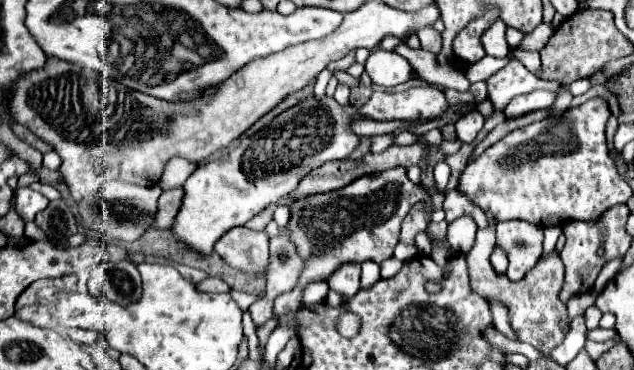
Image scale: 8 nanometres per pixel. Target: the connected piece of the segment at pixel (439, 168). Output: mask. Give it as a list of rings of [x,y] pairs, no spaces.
[[[438,163],[438,165],[434,167],[434,179],[436,179],[438,191],[442,193],[444,187],[446,187],[446,183],[448,183],[448,179],[450,179],[450,167],[448,167],[446,163]]]

